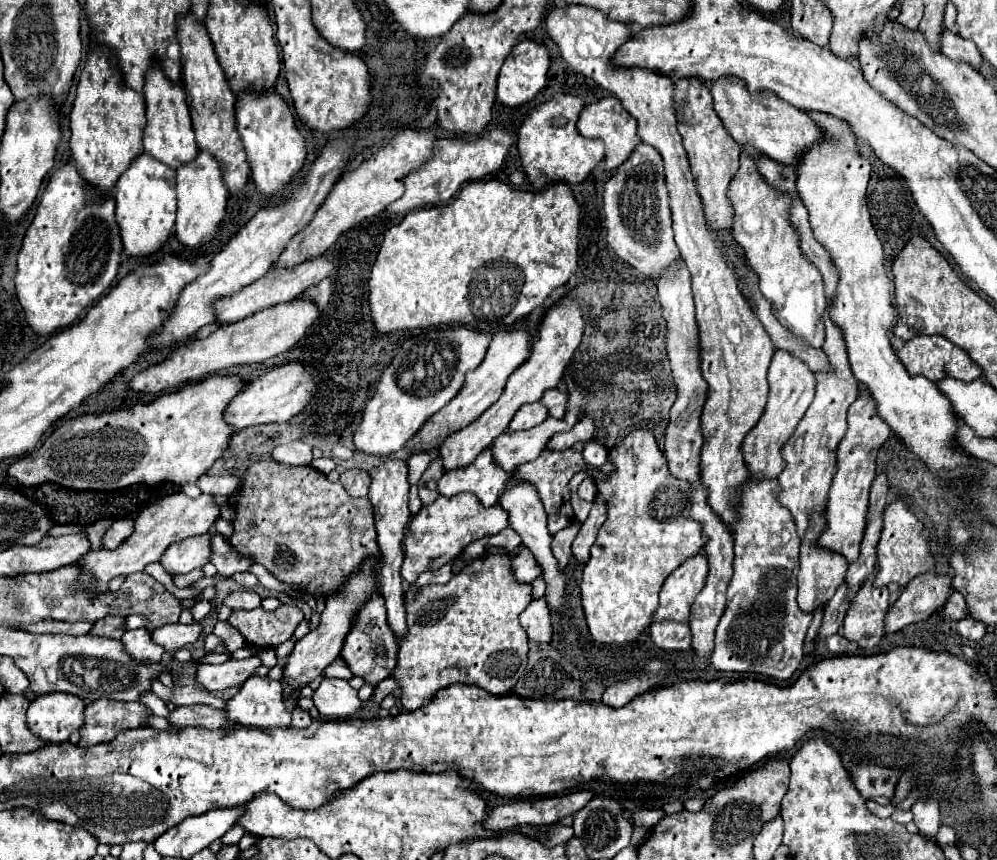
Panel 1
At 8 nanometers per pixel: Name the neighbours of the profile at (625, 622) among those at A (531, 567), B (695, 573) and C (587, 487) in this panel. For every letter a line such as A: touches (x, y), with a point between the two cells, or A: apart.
A: apart
B: touches (666, 578)
C: touches (595, 483)

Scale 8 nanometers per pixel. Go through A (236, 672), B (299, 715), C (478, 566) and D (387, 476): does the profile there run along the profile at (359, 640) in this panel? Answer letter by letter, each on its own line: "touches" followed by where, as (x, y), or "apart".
A: apart
B: apart
C: touches (396, 658)
D: touches (386, 615)

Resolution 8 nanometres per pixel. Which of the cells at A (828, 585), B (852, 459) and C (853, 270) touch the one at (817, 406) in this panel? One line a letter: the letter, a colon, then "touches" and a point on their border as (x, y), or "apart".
A: touches (810, 525)
B: touches (835, 453)
C: touches (844, 344)

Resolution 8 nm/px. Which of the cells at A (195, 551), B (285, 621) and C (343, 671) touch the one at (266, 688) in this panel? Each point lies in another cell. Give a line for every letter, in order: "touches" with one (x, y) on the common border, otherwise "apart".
A: apart
B: apart
C: apart

